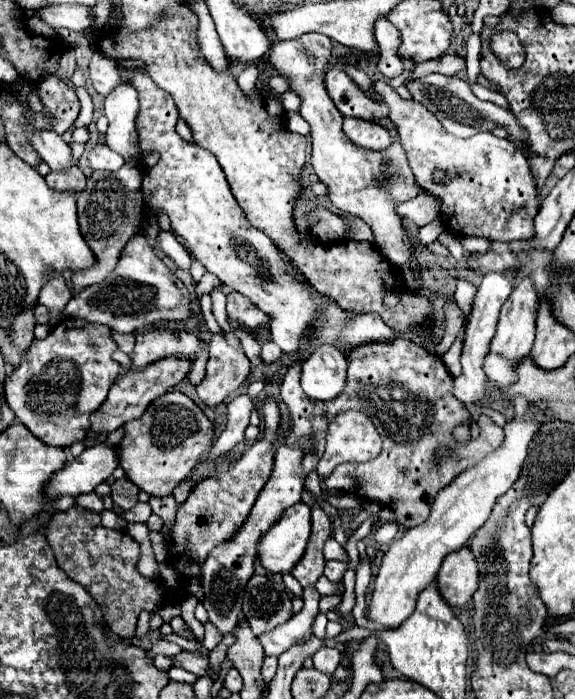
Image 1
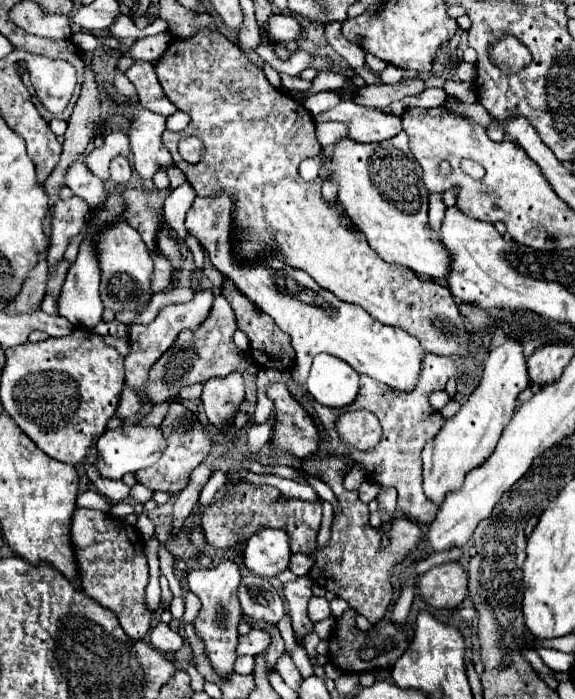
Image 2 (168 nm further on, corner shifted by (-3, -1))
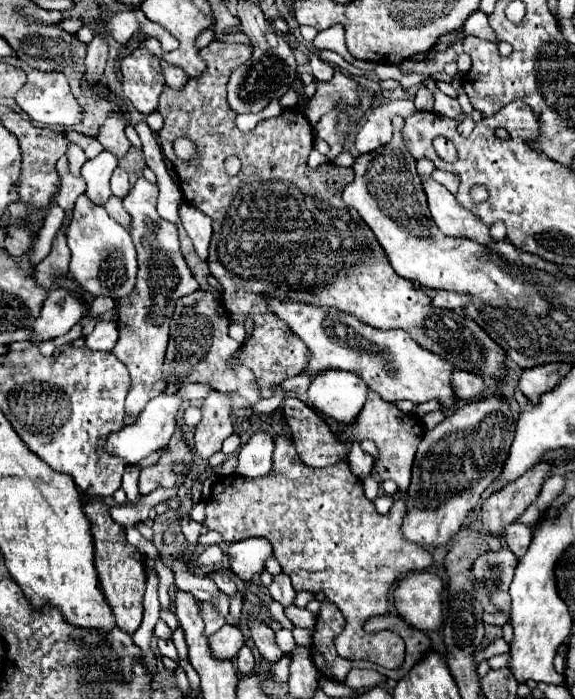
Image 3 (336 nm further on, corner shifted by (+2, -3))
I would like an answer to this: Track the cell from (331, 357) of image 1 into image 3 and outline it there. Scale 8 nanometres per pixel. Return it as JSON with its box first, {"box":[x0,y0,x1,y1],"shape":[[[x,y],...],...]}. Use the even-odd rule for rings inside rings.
{"box":[308,369,368,423],"shape":[[[328,369],[316,375],[308,387],[308,399],[314,409],[336,419],[352,423],[366,401],[368,387],[358,375],[340,369]]]}

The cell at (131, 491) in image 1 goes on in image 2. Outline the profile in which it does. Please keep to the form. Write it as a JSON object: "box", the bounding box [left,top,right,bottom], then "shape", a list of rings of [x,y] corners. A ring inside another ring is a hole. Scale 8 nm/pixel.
{"box":[131,483,153,503],"shape":[[[137,483],[137,485],[131,489],[131,501],[135,501],[135,503],[147,503],[151,497],[153,497],[153,491],[147,489],[145,485],[139,485],[139,483]]]}

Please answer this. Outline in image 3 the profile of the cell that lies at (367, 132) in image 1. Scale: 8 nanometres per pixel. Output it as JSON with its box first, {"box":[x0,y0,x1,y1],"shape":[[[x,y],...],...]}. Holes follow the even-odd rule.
{"box":[354,99,416,153],"shape":[[[406,99],[372,107],[364,125],[360,127],[360,131],[356,133],[356,139],[354,139],[358,153],[368,153],[368,151],[374,151],[376,147],[388,143],[392,139],[392,131],[394,131],[392,117],[394,115],[406,117],[406,115],[412,115],[414,111],[416,111],[414,103],[406,101]]]}

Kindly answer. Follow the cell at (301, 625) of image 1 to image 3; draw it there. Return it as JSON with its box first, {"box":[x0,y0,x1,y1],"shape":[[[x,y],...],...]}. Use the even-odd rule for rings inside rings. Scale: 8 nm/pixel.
{"box":[210,625,246,659],"shape":[[[224,625],[210,637],[210,649],[218,659],[234,659],[236,653],[246,645],[244,635],[238,627]]]}

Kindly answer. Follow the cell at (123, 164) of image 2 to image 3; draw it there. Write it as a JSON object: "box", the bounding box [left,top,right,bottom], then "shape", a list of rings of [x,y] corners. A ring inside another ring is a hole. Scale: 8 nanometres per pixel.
{"box":[112,167,130,197],"shape":[[[116,167],[116,169],[114,169],[114,173],[112,173],[112,193],[114,193],[116,197],[126,197],[126,195],[128,195],[128,191],[130,191],[128,173],[126,173],[124,169]]]}

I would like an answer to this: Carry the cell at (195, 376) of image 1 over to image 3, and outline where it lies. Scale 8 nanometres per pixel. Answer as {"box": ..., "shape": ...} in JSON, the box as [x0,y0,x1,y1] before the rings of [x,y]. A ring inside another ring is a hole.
{"box":[176,383,212,401],"shape":[[[191,383],[180,385],[180,389],[176,391],[176,395],[178,395],[182,401],[196,401],[196,399],[206,398],[212,389],[209,385]]]}

